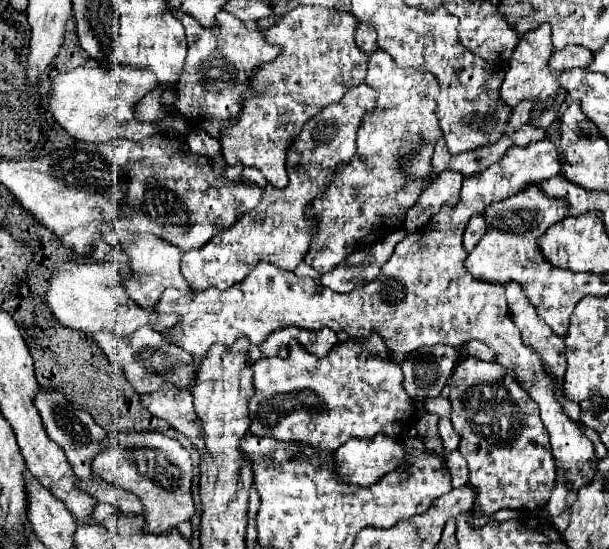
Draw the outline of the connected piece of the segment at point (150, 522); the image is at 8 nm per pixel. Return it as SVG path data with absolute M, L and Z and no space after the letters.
M119 433L119 435L107 435L103 447L105 449L93 461L93 475L135 493L143 503L143 519L149 531L165 533L165 529L173 529L177 523L189 521L193 517L195 513L193 495L191 495L193 463L187 449L179 441L163 433Z

